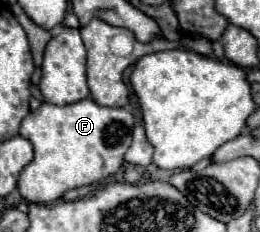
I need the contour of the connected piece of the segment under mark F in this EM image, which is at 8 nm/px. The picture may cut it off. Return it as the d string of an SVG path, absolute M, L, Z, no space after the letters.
M91 98L67 106L43 102L21 122L21 136L25 136L35 150L33 162L23 168L17 182L21 196L33 204L51 204L69 190L103 182L117 174L125 164L133 128L135 116L127 108L105 108Z

